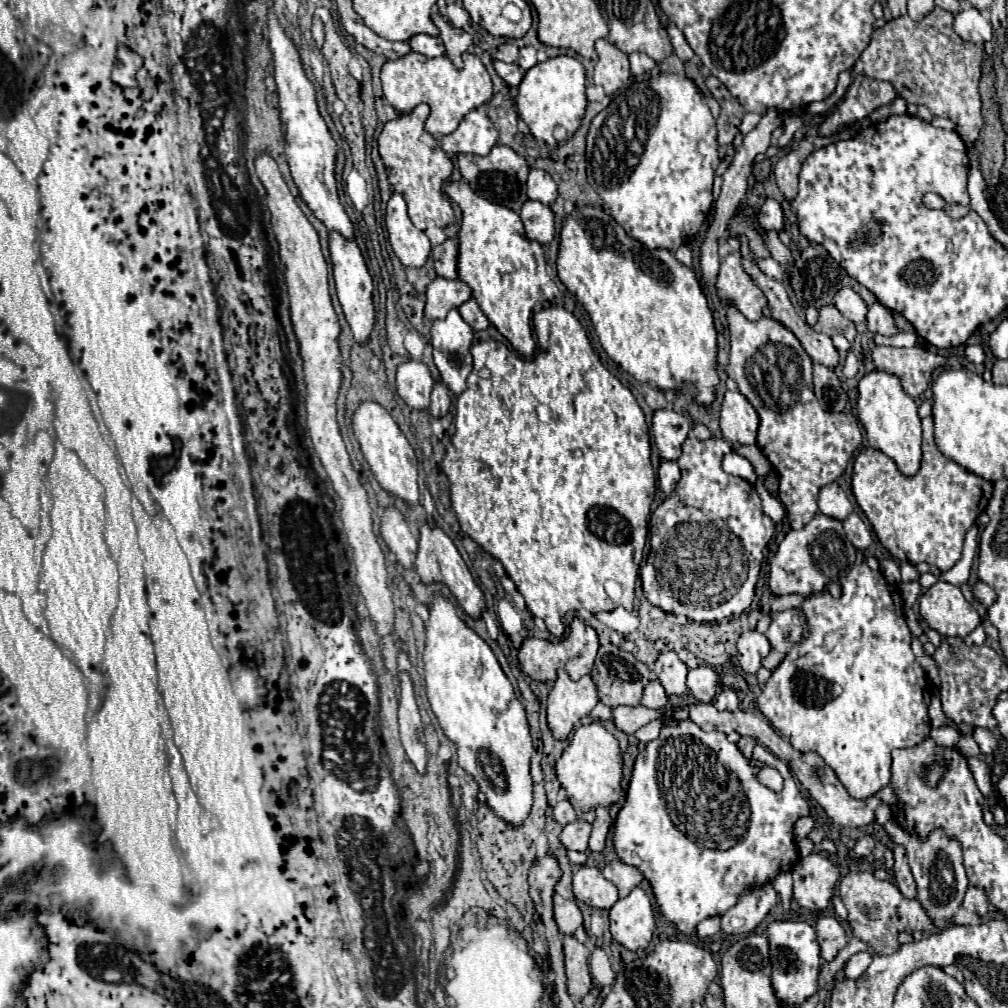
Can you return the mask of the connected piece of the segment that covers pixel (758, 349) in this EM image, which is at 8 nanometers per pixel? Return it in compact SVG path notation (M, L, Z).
M724 308L730 322L728 376L748 398L760 418L756 446L778 472L778 498L794 530L804 528L818 514L820 488L832 484L858 450L862 432L855 416L826 412L812 390L812 360L792 332L764 316L756 324L744 320L736 308Z

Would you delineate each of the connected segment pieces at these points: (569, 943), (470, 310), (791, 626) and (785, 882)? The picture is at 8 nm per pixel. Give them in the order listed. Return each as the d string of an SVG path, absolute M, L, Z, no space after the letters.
M564 936L564 964L566 964L566 978L568 978L568 994L574 1002L580 1002L592 988L592 978L588 970L588 948L578 942L574 936Z
M474 298L466 300L466 302L458 308L458 312L460 312L462 320L464 320L466 324L470 324L470 328L472 328L472 330L486 330L486 328L490 326L488 318L484 316L484 312L480 310L480 306L476 304L476 300L474 300Z
M800 608L776 612L766 632L772 650L764 658L762 666L768 670L774 670L784 660L784 656L792 650L792 646L804 638L804 628L806 628L806 618Z
M782 871L771 882L772 886L781 899L781 905L786 912L790 911L791 896L793 890L793 879L791 871Z

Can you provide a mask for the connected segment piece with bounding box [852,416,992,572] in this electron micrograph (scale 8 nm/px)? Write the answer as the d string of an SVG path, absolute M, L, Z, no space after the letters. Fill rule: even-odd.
M922 418L922 430L924 430L924 442L922 442L922 460L920 470L914 476L904 476L898 470L892 458L888 458L884 452L874 450L874 448L864 448L858 452L854 460L854 470L852 470L852 492L870 520L878 540L882 546L900 562L928 562L938 566L940 572L948 572L960 558L962 558L962 544L966 532L974 526L976 518L980 512L986 510L988 500L992 496L992 484L986 482L984 478L964 470L956 462L944 458L940 450L934 444L934 422L932 418Z

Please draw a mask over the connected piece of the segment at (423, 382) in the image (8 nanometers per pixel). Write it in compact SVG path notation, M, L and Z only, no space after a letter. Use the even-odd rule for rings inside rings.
M408 360L398 366L396 392L410 408L426 410L430 404L432 386L434 386L434 380L426 364L418 360Z

